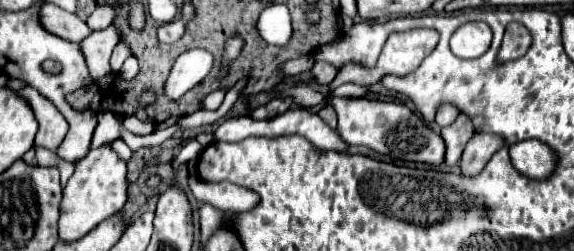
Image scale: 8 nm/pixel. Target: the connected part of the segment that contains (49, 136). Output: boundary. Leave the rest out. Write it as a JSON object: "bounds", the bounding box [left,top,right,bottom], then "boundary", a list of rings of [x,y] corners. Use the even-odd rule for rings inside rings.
{"bounds":[18,87,68,153],"boundary":[[[34,87],[22,89],[22,91],[18,91],[18,95],[22,95],[28,103],[32,103],[32,109],[36,113],[36,119],[40,125],[40,129],[36,133],[36,147],[44,147],[44,149],[56,153],[68,133],[68,121],[62,117],[62,113],[58,113],[58,109],[52,105],[52,101],[48,101],[44,95],[36,93]]]}

